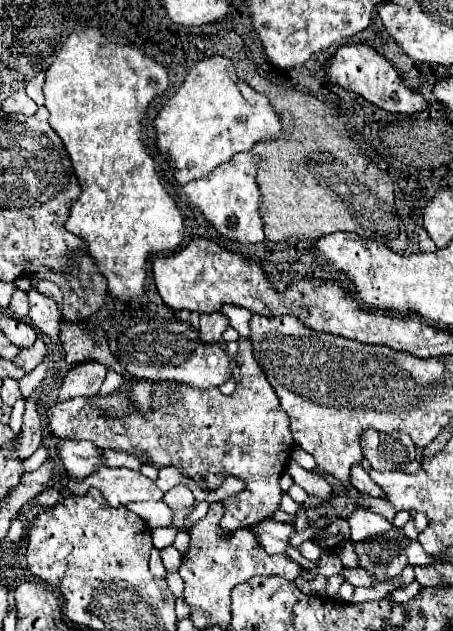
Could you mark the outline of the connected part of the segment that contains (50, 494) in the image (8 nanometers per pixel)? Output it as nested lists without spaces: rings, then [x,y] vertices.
[[[49,487],[49,489],[45,489],[45,491],[37,497],[37,501],[39,501],[41,505],[53,507],[53,505],[59,501],[59,497],[61,497],[61,493],[59,493],[55,487]]]

